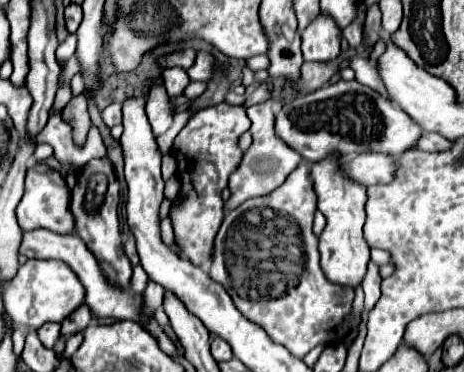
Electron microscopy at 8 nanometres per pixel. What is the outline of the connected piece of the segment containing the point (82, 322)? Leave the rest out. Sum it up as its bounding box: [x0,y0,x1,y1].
[61,304,91,338]

